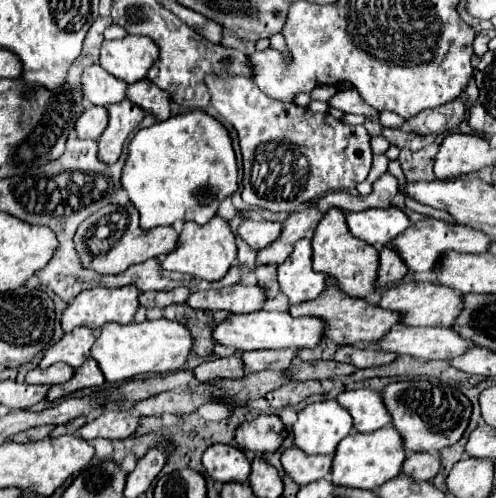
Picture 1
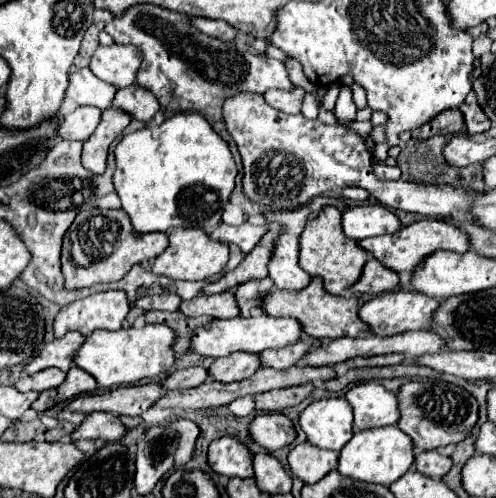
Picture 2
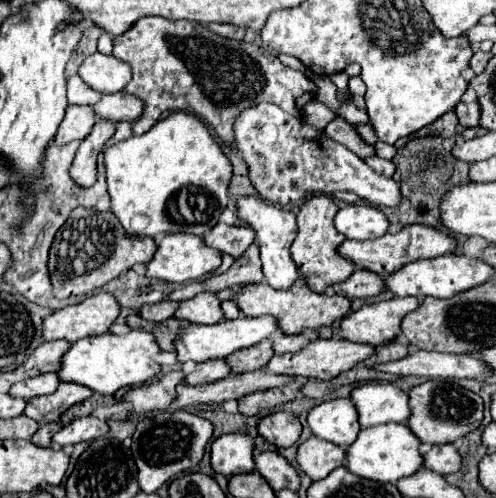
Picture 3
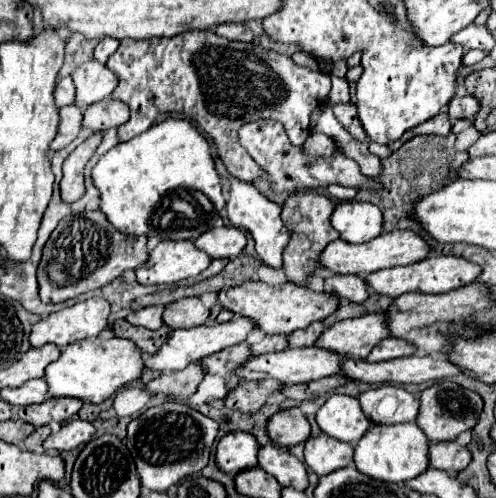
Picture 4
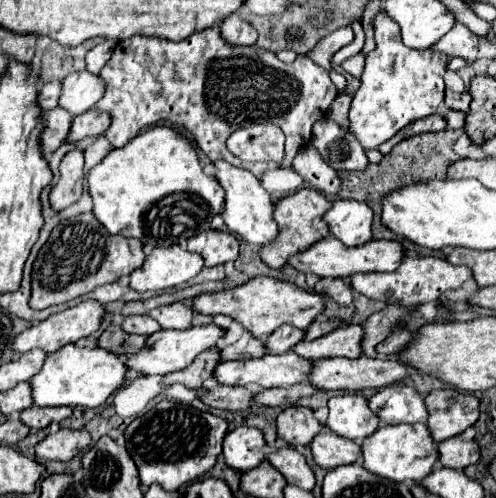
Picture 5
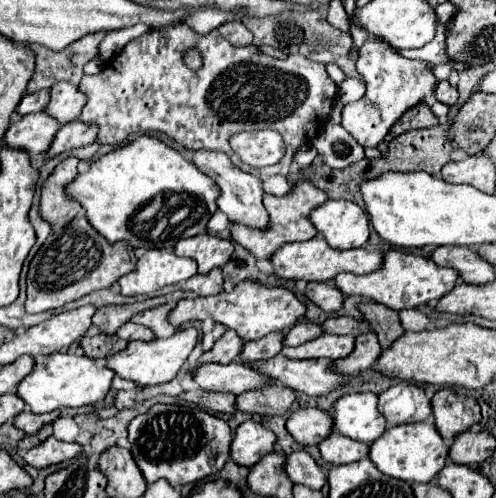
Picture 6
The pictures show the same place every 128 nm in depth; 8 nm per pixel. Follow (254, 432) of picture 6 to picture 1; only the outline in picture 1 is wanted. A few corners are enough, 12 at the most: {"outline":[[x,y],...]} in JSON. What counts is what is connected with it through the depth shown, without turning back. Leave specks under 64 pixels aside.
{"outline":[[212,444],[202,464],[216,482],[246,482],[250,460],[230,444]]}

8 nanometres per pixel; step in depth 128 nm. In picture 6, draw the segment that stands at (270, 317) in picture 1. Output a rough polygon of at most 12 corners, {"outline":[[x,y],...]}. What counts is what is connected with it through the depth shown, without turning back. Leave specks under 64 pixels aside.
{"outline":[[194,328],[128,342],[106,368],[142,388],[166,384],[198,344]]}

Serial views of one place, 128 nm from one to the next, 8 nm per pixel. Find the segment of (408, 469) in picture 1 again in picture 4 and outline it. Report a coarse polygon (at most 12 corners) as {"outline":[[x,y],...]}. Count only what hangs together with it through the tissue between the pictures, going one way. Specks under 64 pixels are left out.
{"outline":[[456,440],[430,446],[430,464],[458,474],[470,464],[470,450]]}

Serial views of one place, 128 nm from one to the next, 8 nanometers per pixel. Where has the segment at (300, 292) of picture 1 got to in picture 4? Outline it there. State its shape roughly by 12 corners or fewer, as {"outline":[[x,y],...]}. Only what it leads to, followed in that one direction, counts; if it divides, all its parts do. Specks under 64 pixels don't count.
{"outline":[[230,180],[234,228],[248,230],[258,256],[282,268],[288,230],[280,206],[254,184]]}

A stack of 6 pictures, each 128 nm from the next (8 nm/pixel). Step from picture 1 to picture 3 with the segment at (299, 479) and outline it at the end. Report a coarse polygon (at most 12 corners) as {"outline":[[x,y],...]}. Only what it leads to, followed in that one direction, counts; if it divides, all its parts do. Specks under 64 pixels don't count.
{"outline":[[310,436],[298,464],[312,480],[326,478],[346,460],[344,448]]}

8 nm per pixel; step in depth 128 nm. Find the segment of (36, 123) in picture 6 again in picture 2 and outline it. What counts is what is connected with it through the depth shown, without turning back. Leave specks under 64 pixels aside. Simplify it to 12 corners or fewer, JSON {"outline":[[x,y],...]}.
{"outline":[[78,106],[64,116],[60,136],[88,140],[100,124],[100,108]]}

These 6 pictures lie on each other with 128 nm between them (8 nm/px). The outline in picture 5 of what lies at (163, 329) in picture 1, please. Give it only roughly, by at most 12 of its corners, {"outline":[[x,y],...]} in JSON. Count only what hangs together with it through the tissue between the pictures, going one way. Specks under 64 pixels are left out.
{"outline":[[104,348],[48,354],[30,388],[36,406],[98,408],[126,366]]}

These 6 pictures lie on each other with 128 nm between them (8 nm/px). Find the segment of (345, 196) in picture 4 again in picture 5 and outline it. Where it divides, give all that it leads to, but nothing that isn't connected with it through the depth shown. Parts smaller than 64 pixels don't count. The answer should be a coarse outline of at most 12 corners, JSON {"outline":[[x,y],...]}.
{"outline":[[314,146],[296,154],[292,170],[322,194],[336,194],[338,174]]}

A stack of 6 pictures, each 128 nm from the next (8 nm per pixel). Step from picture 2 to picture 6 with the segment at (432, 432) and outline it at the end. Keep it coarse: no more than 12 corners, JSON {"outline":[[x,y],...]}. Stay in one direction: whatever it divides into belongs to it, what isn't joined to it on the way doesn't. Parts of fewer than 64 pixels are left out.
{"outline":[[442,388],[432,398],[436,430],[450,444],[480,422],[476,398]]}

